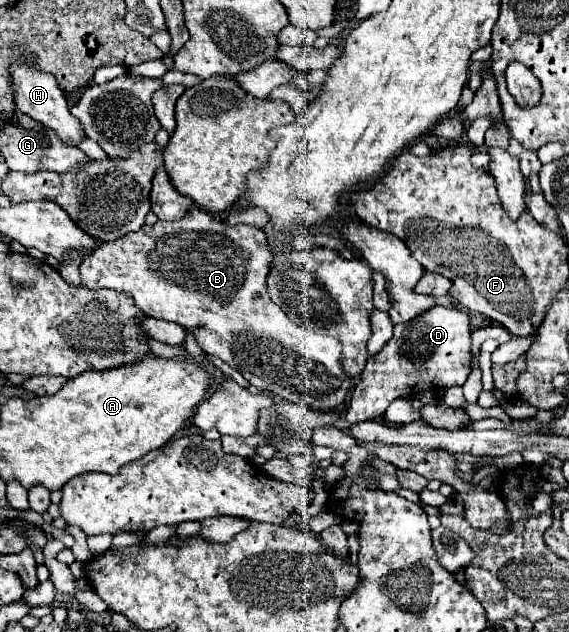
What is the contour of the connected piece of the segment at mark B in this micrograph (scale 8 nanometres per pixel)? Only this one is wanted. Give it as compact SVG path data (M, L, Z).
M191 206L181 220L143 224L137 232L101 244L97 252L85 256L79 270L87 288L125 292L145 316L177 322L194 335L203 352L217 356L231 368L239 370L259 390L271 390L279 398L303 404L311 410L341 412L353 386L353 376L349 376L341 364L341 342L327 332L321 332L321 328L313 328L313 324L309 324L309 328L297 326L277 304L271 302L267 294L271 260L273 254L263 230L251 226L229 228L209 212Z

